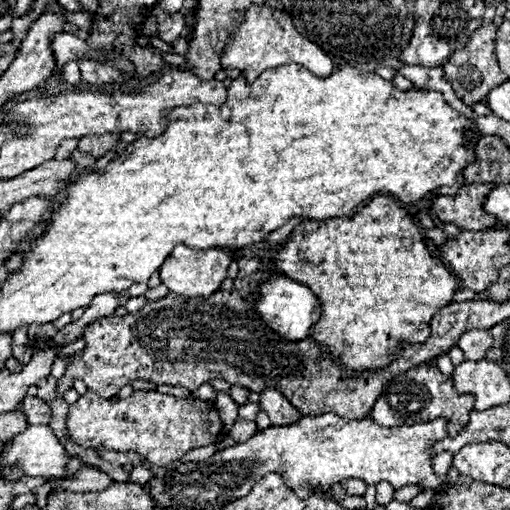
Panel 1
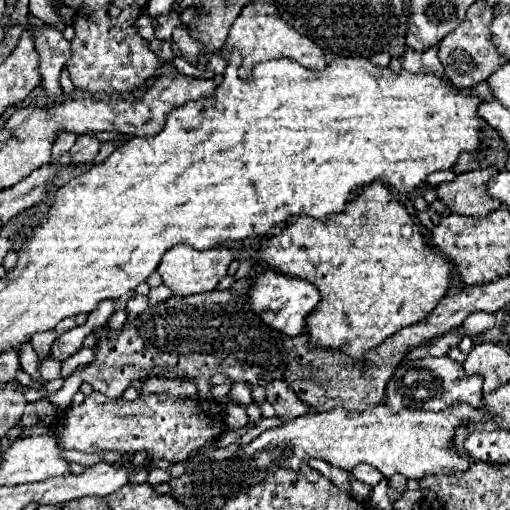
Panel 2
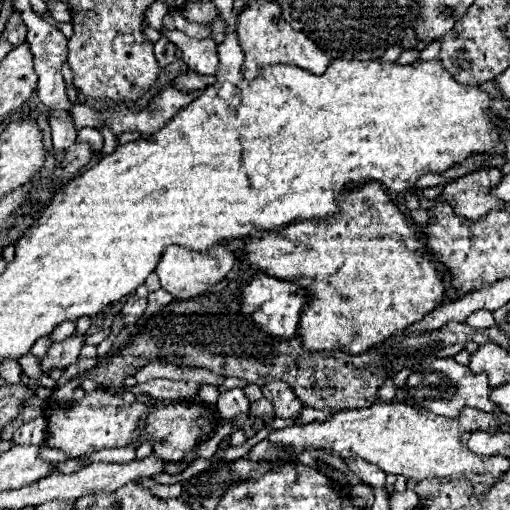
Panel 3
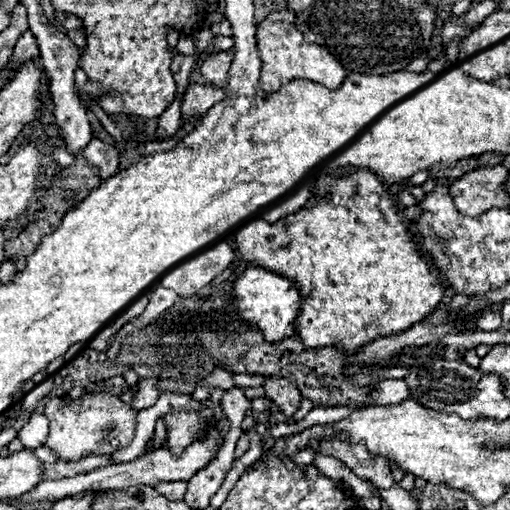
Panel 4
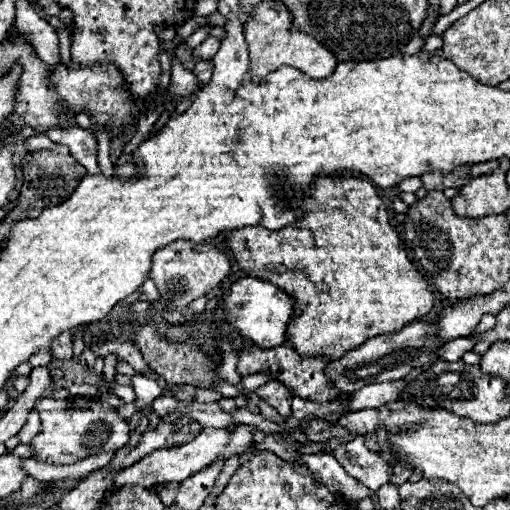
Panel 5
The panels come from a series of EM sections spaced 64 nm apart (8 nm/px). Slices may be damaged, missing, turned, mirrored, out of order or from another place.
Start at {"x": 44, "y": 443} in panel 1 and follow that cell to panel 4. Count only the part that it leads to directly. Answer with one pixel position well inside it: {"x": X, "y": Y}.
{"x": 6, "y": 478}

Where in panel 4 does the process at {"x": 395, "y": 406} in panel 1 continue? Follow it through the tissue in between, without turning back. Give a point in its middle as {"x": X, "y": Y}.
{"x": 450, "y": 387}

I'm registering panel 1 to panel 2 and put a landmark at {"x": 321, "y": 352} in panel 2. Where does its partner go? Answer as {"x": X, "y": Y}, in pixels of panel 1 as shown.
{"x": 316, "y": 361}

